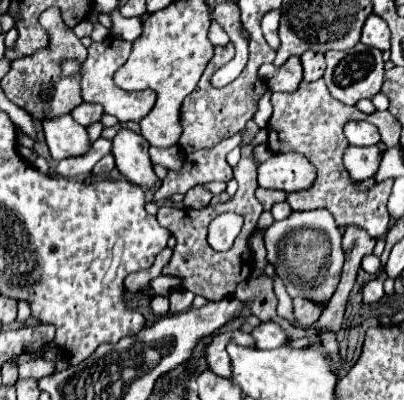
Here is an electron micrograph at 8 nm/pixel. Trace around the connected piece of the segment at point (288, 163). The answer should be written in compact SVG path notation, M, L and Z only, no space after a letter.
M296 152L274 154L258 166L258 184L262 188L282 190L290 194L308 190L314 180L316 168L312 168L312 164Z

